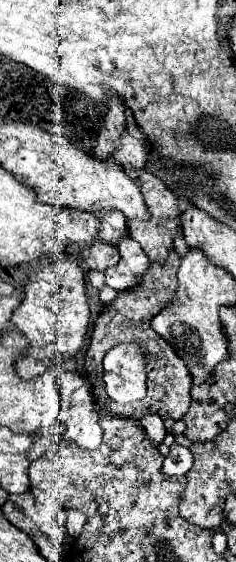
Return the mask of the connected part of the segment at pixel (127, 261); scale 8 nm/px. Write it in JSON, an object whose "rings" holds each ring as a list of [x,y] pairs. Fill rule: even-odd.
{"rings":[[[123,238],[117,244],[117,248],[121,254],[121,260],[117,266],[111,266],[105,272],[105,278],[107,278],[109,288],[113,288],[117,294],[125,294],[131,288],[141,284],[141,276],[149,268],[151,260],[143,252],[143,248],[131,238]]]}

